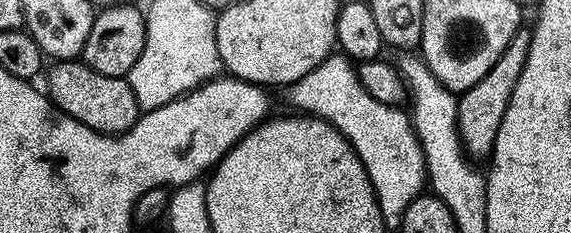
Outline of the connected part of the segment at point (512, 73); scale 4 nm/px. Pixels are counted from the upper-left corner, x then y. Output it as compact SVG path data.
M520 29L512 37L508 49L500 53L500 61L464 92L458 95L458 135L463 144L486 143L493 145L496 133L500 129L500 121L508 109L508 101L512 97L512 89L516 89L516 81L520 81L520 73L524 69L524 61L530 48L530 31Z

